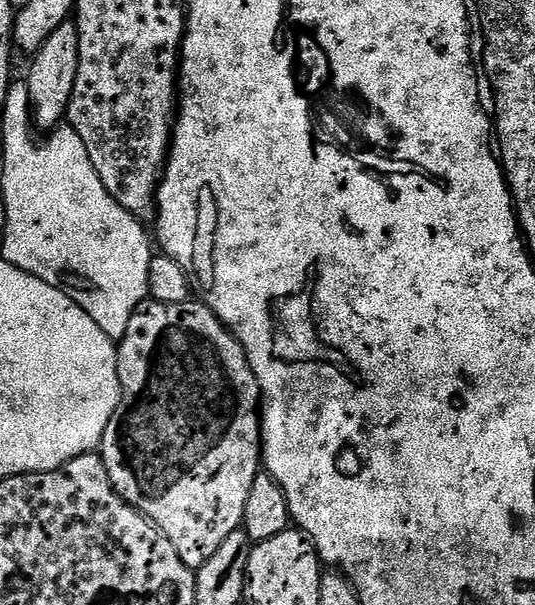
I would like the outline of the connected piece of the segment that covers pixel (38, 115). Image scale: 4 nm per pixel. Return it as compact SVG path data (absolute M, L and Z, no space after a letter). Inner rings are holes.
M67 22L56 26L46 39L40 51L33 53L34 65L30 68L30 80L25 81L30 91L30 110L32 124L35 129L54 130L66 120L66 112L70 109L72 90L76 86L76 74L80 66L80 34L78 25Z

